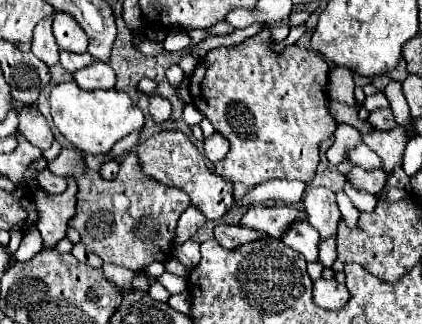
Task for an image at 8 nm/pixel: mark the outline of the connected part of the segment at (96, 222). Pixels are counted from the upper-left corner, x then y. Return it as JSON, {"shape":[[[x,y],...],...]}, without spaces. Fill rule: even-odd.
{"shape":[[[61,149],[59,157],[49,163],[49,169],[55,175],[77,177],[77,211],[73,219],[69,219],[71,229],[67,231],[67,239],[71,243],[79,243],[81,233],[81,243],[87,251],[99,255],[105,263],[133,271],[169,257],[175,227],[181,211],[189,205],[189,197],[185,197],[183,191],[177,191],[177,187],[165,187],[155,179],[147,179],[135,151],[121,159],[121,169],[113,181],[105,181],[97,171],[85,169],[83,157],[73,149]]]}

